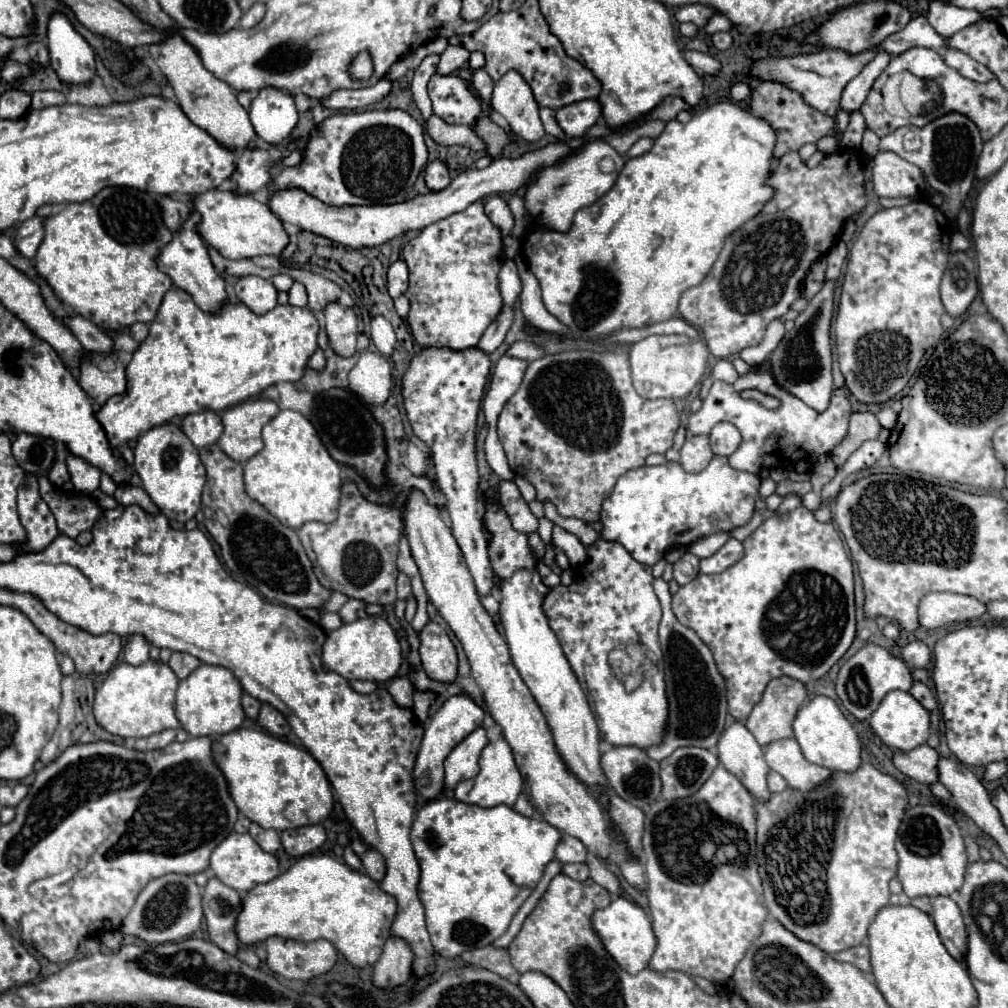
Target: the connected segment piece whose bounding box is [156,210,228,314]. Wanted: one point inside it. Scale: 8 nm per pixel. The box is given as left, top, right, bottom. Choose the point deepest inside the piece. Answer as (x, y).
(186, 261)

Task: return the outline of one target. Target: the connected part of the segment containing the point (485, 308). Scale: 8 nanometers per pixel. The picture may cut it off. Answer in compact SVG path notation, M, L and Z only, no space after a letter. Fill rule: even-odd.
M482 202L470 204L466 210L452 214L444 220L438 220L416 238L412 238L404 248L404 260L410 268L410 286L404 296L410 300L408 324L414 340L422 348L450 348L454 352L474 348L484 334L484 330L498 318L504 308L504 300L498 288L498 270L502 266L502 236L498 228L484 214Z

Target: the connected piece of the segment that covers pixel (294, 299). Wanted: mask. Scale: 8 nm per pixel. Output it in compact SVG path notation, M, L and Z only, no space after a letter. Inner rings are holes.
M294 282L294 284L292 284L292 288L288 290L288 296L290 296L288 302L290 302L292 306L304 308L306 302L308 302L308 298L306 298L306 288L304 288L300 282Z

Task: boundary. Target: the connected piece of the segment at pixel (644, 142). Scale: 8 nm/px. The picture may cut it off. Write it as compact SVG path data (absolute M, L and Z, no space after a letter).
M640 138L640 140L636 140L636 142L632 144L632 148L626 152L626 158L636 158L636 156L646 154L646 152L652 148L652 144L654 144L652 138Z

